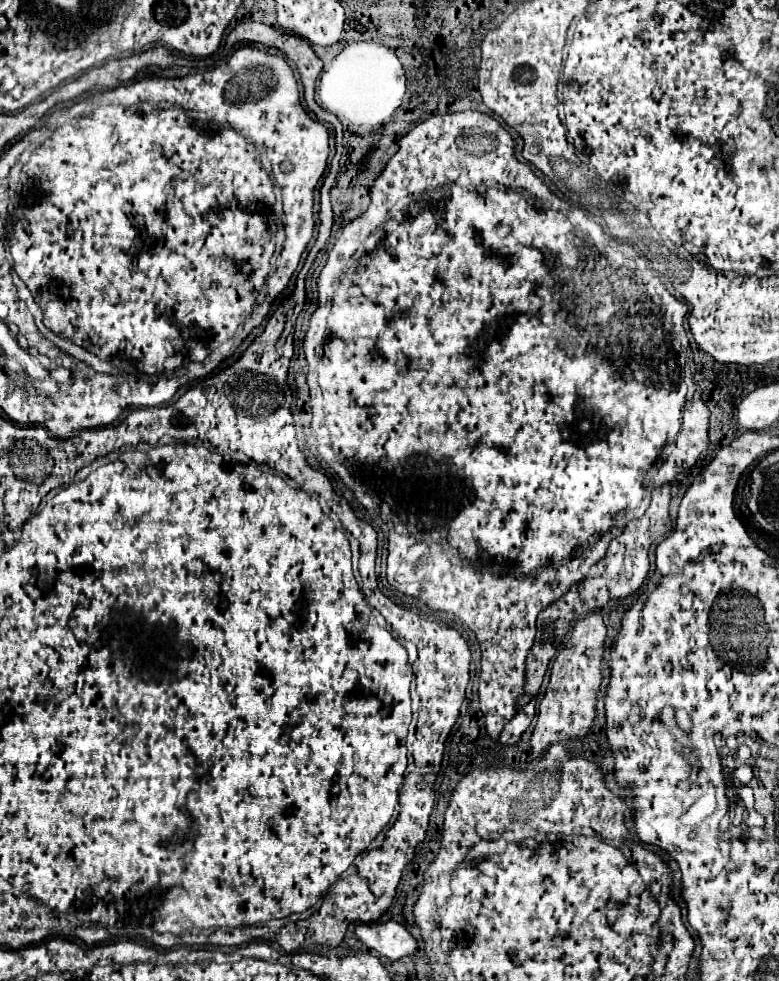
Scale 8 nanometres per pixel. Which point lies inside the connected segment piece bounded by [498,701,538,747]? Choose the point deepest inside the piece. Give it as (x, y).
(513, 730)

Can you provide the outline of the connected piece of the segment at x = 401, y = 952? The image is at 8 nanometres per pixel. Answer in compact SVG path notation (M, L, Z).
M396 921L356 925L356 935L368 949L378 951L390 961L408 957L416 951L416 939Z

